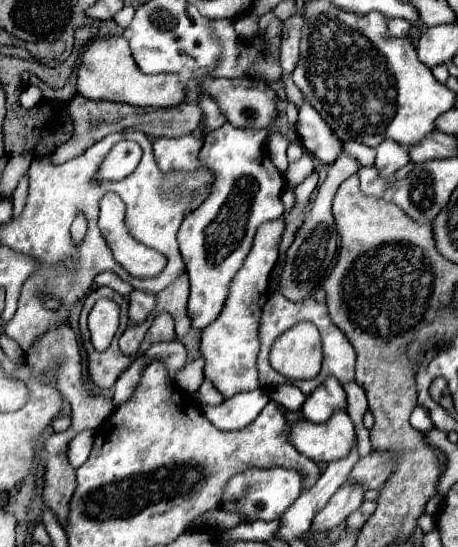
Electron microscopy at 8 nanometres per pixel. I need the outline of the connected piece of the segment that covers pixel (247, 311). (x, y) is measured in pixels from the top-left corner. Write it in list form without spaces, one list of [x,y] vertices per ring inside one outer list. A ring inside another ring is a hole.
[[[284,217],[266,221],[258,227],[252,249],[250,249],[244,265],[230,281],[228,297],[224,301],[224,309],[220,311],[220,317],[216,317],[216,321],[212,321],[212,325],[208,325],[202,331],[200,353],[206,361],[204,379],[208,379],[224,399],[230,399],[236,393],[254,391],[260,387],[258,369],[256,369],[256,357],[260,351],[258,327],[260,327],[262,307],[268,299],[266,289],[268,289],[270,273],[278,261],[278,247],[282,241],[284,227],[286,227]]]

